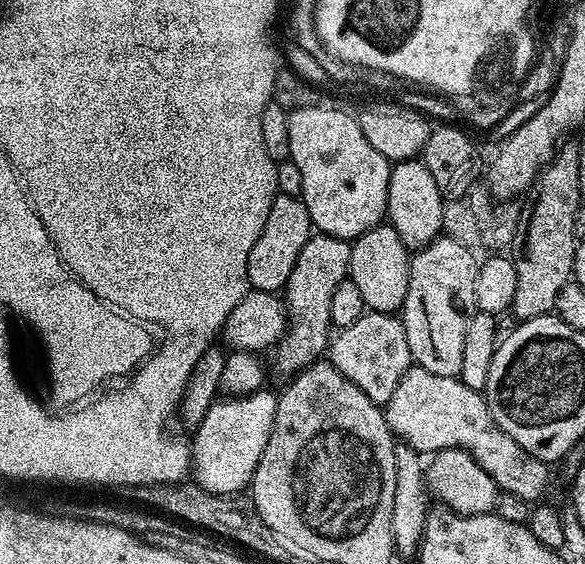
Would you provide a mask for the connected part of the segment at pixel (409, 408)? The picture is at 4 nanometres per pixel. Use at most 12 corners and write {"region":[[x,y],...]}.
{"region":[[408,368],[385,406],[414,452],[464,448],[500,493],[539,502],[550,467],[483,392]]}

